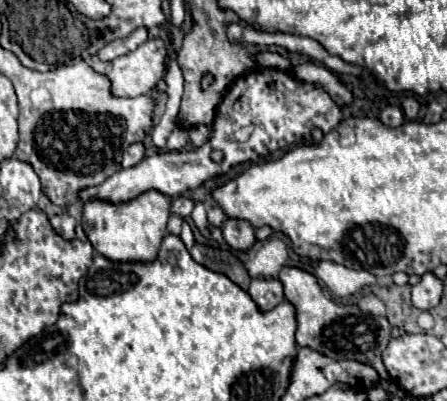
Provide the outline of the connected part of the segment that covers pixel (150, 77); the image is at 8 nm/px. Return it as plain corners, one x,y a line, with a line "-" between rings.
149,39
143,45
139,45
135,51
123,55
121,59
113,59
109,63
103,63
103,61
97,59
97,61
91,63
91,67
97,73
109,77
111,93
115,97
139,97
139,95
149,93
155,87
155,83
163,77
165,59
167,59
167,43
163,43
161,39

